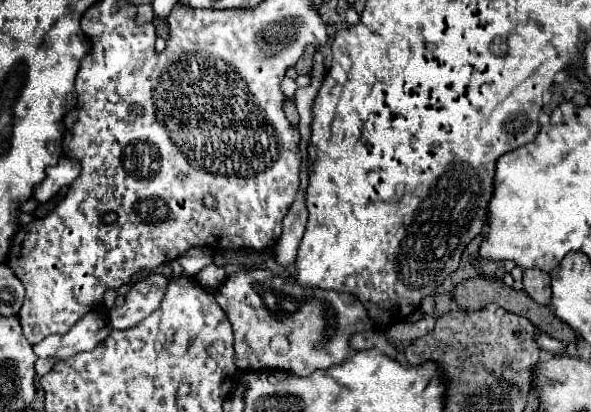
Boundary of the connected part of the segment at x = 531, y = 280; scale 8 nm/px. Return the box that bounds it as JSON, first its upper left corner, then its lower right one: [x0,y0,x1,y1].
[523,270,551,304]

